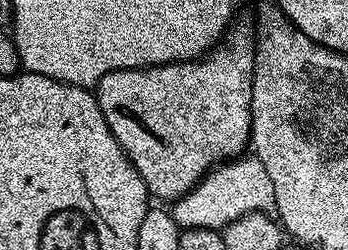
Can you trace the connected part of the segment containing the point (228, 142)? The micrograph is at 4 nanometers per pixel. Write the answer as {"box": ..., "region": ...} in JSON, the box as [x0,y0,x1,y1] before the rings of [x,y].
{"box":[95,25,255,200],"region":[[[234,25],[226,33],[225,37],[209,51],[199,58],[194,58],[191,62],[169,62],[166,66],[143,66],[135,70],[116,70],[110,74],[101,77],[95,87],[97,103],[125,154],[133,162],[133,167],[143,176],[145,187],[148,188],[150,195],[154,199],[169,198],[176,200],[182,198],[188,190],[192,190],[214,166],[226,161],[232,160],[246,153],[250,145],[249,129],[251,128],[251,84],[253,83],[253,44],[255,34],[252,29],[244,30],[243,27]]]}

